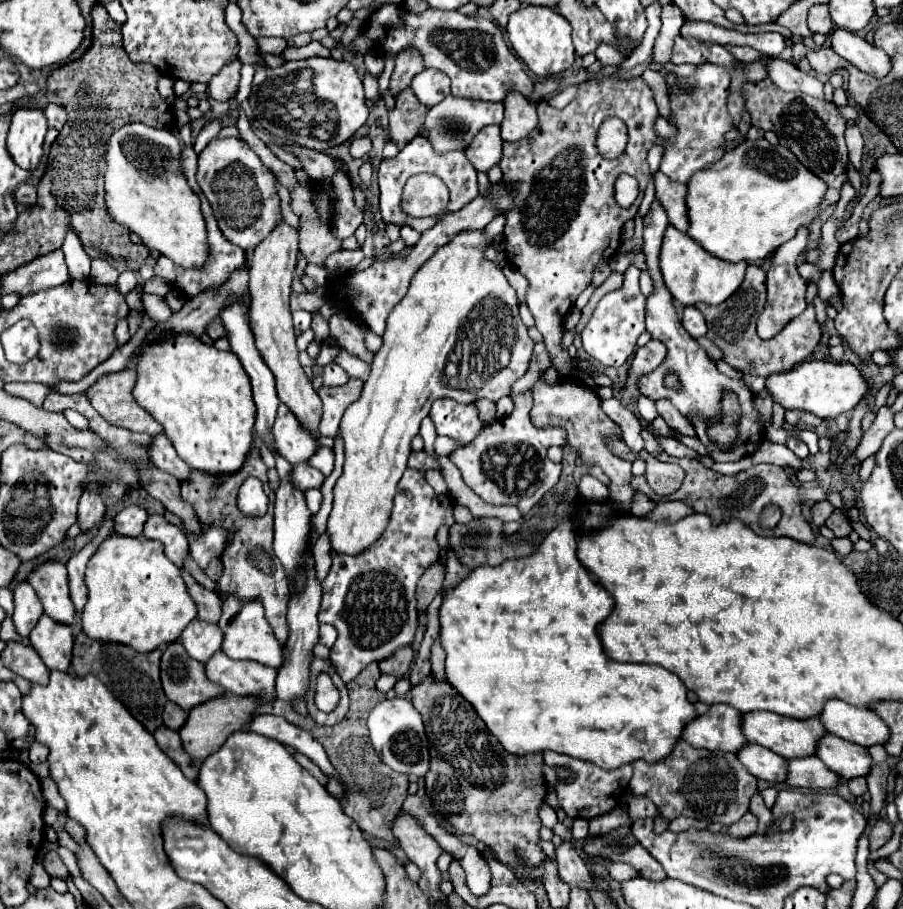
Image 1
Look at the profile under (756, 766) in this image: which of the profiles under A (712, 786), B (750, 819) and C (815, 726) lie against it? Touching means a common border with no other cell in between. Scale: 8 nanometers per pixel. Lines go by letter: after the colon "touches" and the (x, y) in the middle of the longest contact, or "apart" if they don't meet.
A: touches (747, 769)
B: apart
C: touches (768, 748)

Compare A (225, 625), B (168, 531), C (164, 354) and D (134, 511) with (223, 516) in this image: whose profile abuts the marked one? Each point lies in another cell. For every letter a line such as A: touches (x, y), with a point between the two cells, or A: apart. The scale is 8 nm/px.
A: touches (264, 613)
B: touches (183, 560)
C: touches (224, 473)
D: apart

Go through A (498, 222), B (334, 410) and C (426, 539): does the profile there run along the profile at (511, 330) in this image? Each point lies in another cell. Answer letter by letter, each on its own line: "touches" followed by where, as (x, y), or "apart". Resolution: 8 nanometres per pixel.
A: touches (487, 236)
B: touches (349, 405)
C: touches (385, 527)

